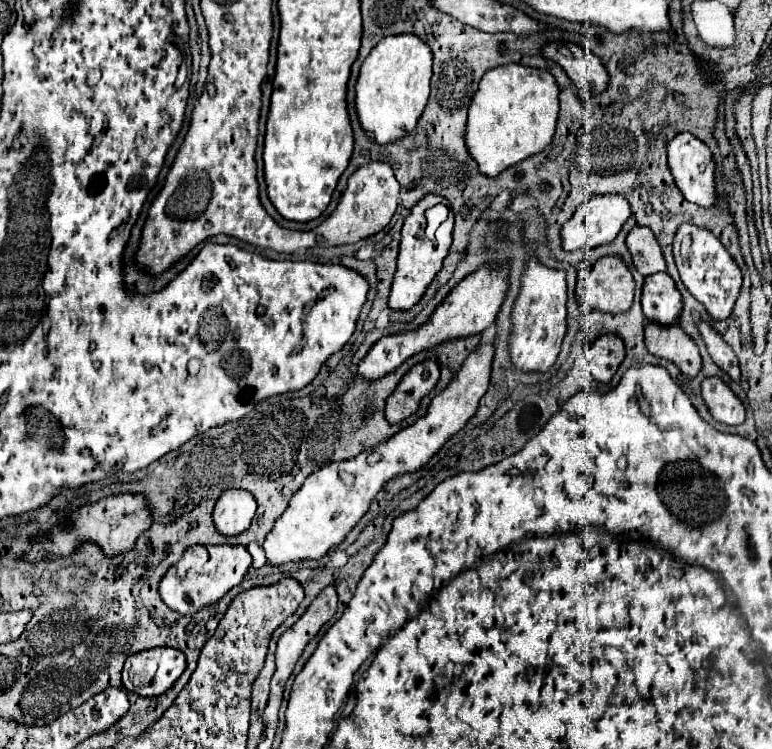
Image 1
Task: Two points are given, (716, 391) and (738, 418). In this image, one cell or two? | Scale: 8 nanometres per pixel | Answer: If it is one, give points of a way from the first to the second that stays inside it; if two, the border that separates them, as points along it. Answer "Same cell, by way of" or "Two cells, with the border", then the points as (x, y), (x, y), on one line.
Same cell, by way of (738, 407)

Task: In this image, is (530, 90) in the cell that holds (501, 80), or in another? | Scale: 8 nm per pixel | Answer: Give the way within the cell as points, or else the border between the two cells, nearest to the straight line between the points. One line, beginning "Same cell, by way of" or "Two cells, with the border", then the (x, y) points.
Same cell, by way of (504, 94)

